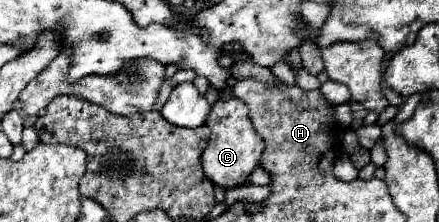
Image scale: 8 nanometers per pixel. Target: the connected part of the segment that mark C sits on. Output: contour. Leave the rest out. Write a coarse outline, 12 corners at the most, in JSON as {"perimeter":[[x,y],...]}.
{"perimeter":[[217,100],[201,156],[207,178],[247,184],[265,144],[245,102]]}

